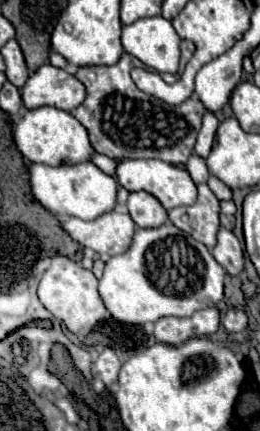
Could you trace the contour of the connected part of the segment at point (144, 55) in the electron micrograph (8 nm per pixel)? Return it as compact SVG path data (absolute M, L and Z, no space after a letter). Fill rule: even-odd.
M163 17L137 19L121 33L123 49L159 73L177 73L179 41L171 21Z

